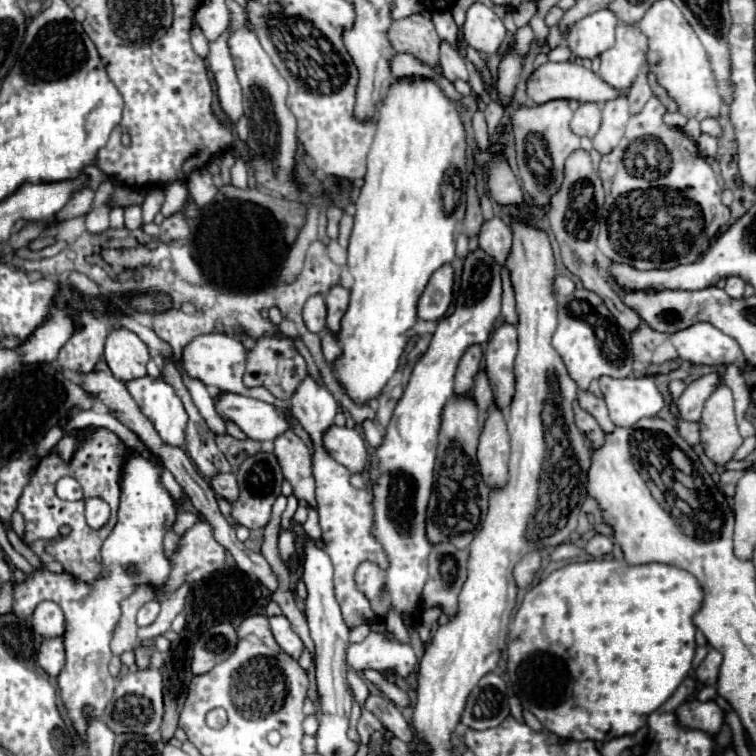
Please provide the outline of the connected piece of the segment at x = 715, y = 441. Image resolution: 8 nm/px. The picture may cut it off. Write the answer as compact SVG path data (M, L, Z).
M719 384L705 402L701 418L701 444L705 454L717 466L725 466L743 444L735 424L733 394L725 384Z

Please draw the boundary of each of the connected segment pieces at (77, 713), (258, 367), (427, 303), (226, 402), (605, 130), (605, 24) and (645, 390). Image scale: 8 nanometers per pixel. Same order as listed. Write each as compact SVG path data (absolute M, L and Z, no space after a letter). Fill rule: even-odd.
M127 450L127 460L123 464L121 470L121 498L119 498L119 512L117 512L117 524L113 526L111 534L107 536L107 540L101 546L101 574L93 580L93 582L85 582L79 576L73 576L69 572L65 574L55 574L51 572L45 564L41 564L41 568L33 568L31 574L25 574L25 580L17 582L13 580L13 614L21 620L31 618L35 606L43 600L51 600L57 602L63 612L65 612L65 654L67 654L67 664L61 670L57 682L61 688L61 698L63 704L67 708L69 718L73 720L73 726L79 734L79 738L83 740L83 744L87 744L85 740L85 732L89 728L89 720L91 718L101 718L105 706L109 704L109 700L113 700L113 690L115 690L115 678L109 674L107 664L111 654L111 638L115 632L115 626L121 618L121 602L125 598L129 598L137 586L149 584L149 586L159 586L167 580L169 576L169 562L167 556L163 552L163 536L167 530L171 530L173 522L175 522L175 510L173 510L173 496L171 492L163 486L161 482L161 474L163 474L163 462L157 454L151 454L149 458L143 456L141 452L135 450Z
M263 336L255 342L255 346L247 352L247 370L243 376L245 386L255 388L263 386L267 388L273 396L289 400L299 382L307 376L307 366L303 356L299 354L295 346L295 338L291 336Z
M451 264L441 266L431 276L417 306L417 314L421 320L439 320L445 316L453 300L453 284L455 284L455 270Z
M219 392L215 398L217 414L225 422L237 424L251 440L275 440L291 426L277 414L275 406L233 392Z
M621 94L615 100L605 102L605 106L603 106L603 122L601 122L601 128L599 128L597 136L593 138L593 148L601 156L609 154L619 144L619 140L625 134L625 126L627 126L629 116L631 114L629 114L629 104L627 104L625 94Z
M609 8L589 14L569 28L565 34L567 46L579 58L595 58L615 44L617 22L617 16Z
M603 376L599 382L615 426L629 428L641 418L655 418L665 406L663 394L649 376L621 380Z

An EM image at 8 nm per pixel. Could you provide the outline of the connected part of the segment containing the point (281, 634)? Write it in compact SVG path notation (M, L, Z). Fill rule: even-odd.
M281 614L281 616L273 616L269 618L271 622L271 632L273 632L273 638L277 640L277 644L287 652L291 654L293 658L299 658L301 650L303 650L303 642L301 638L295 634L295 630L291 628L291 622Z

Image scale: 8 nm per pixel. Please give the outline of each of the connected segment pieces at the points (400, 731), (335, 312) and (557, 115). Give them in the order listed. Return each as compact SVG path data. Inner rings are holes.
M371 692L367 696L367 700L363 702L363 708L369 710L373 716L379 718L379 722L385 726L385 730L389 730L391 734L395 734L397 738L405 740L405 742L413 742L415 736L411 732L411 724L403 718L403 714L397 710L397 706L379 694L379 692Z
M335 284L325 294L325 304L327 304L327 328L331 332L339 332L339 322L349 306L349 290L343 288L341 284Z
M551 100L533 108L517 108L511 112L511 126L517 144L517 164L523 190L539 204L549 206L557 188L561 188L561 176L565 160L579 148L579 138L569 130L573 112L567 100Z

